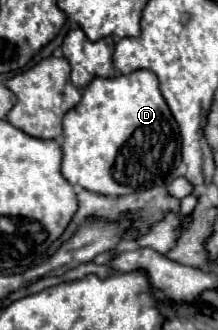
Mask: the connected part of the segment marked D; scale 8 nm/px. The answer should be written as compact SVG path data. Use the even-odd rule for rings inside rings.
M138 69L128 75L116 75L112 79L96 77L82 91L80 103L70 109L64 119L64 143L62 143L62 175L72 183L88 191L118 197L134 191L162 185L174 167L174 157L180 147L180 131L158 87L158 77L148 69Z

